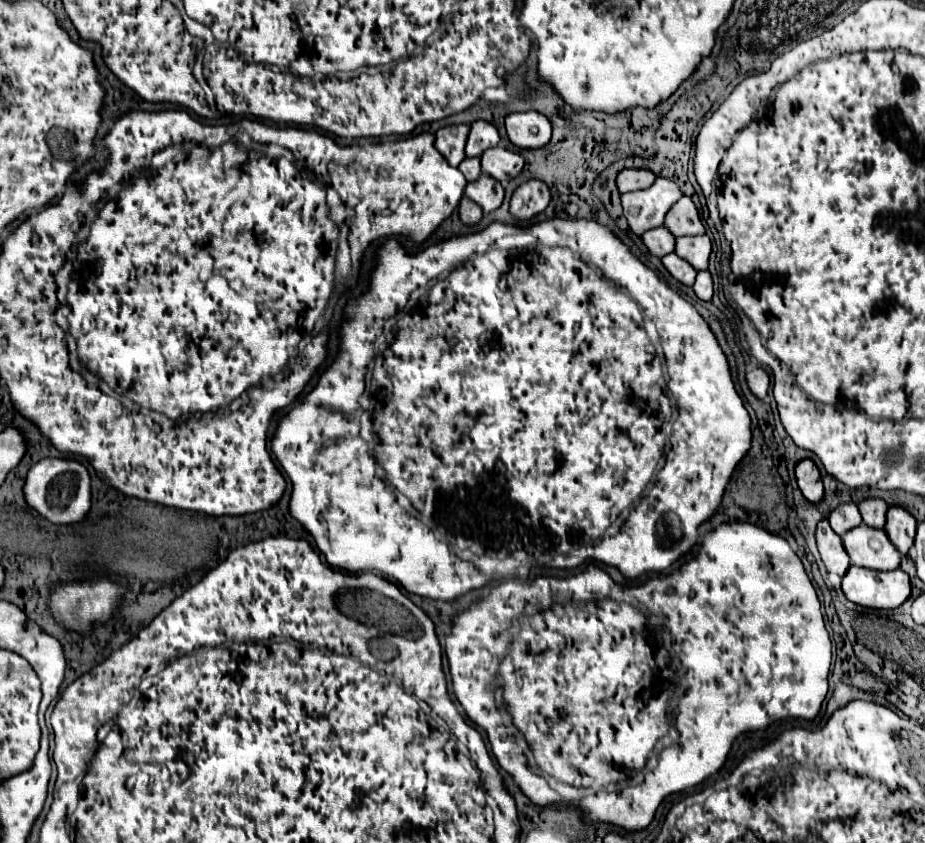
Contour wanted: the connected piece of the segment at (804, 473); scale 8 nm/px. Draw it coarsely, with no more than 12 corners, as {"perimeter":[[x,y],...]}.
{"perimeter":[[809,458],[795,466],[795,478],[809,502],[823,498],[819,468]]}

